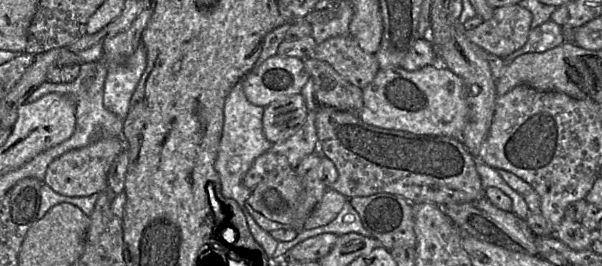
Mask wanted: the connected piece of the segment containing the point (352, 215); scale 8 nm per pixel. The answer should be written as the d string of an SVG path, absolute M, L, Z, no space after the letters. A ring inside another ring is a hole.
M349 201L344 204L338 216L330 223L309 230L299 230L296 242L302 242L324 233L334 233L338 236L347 233L358 233L364 236L370 236L369 232L363 226L357 211L351 206Z

